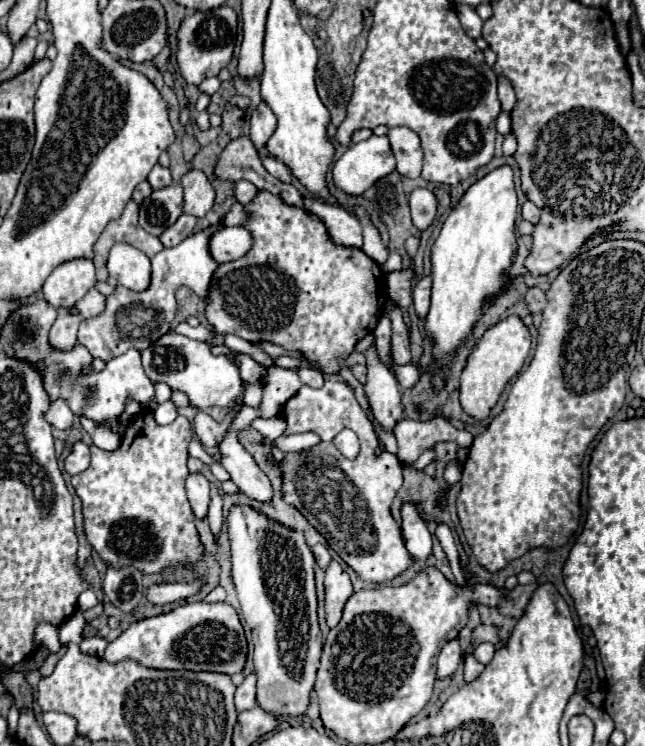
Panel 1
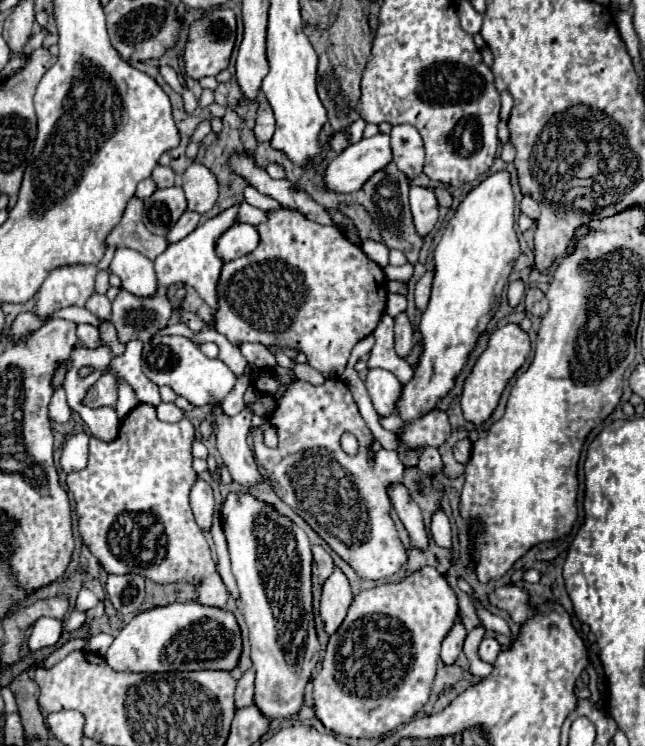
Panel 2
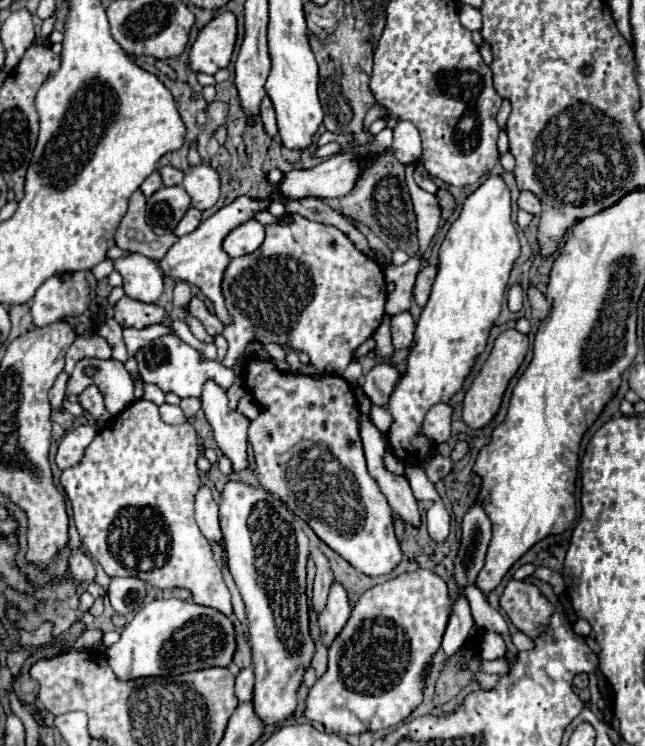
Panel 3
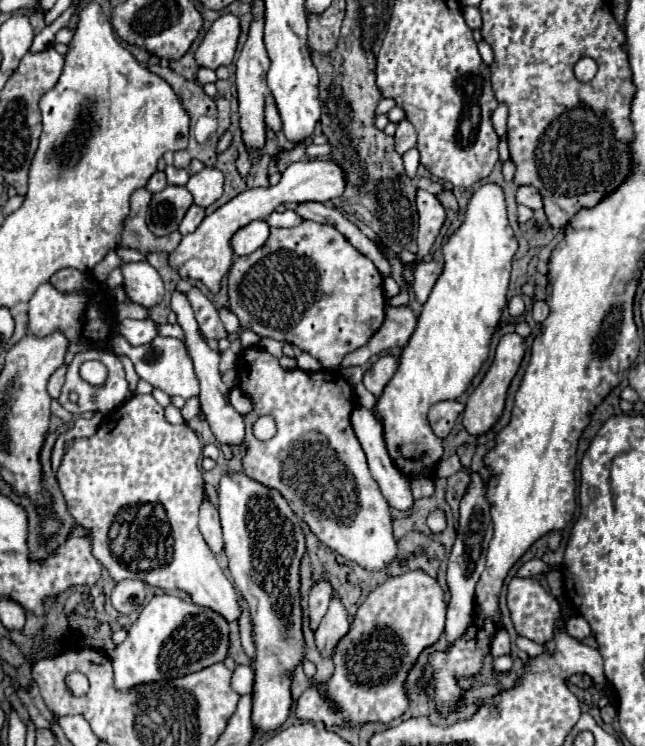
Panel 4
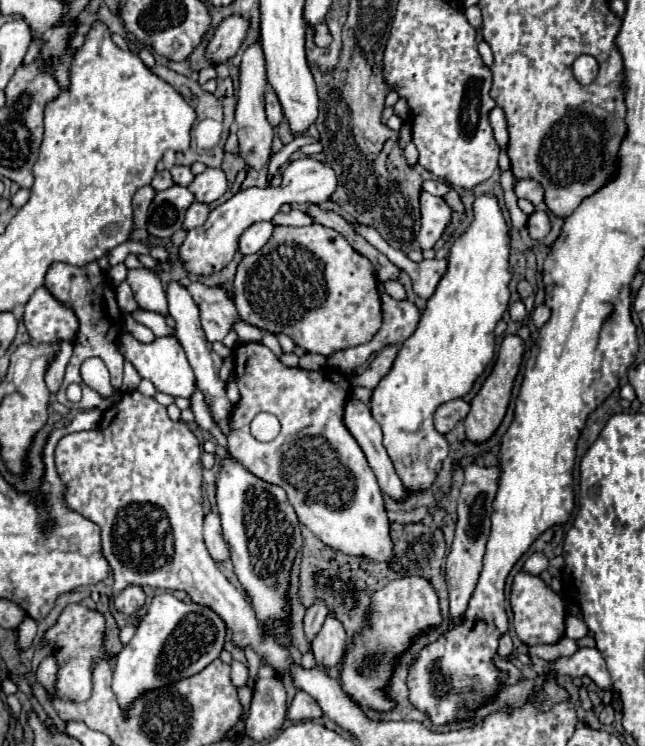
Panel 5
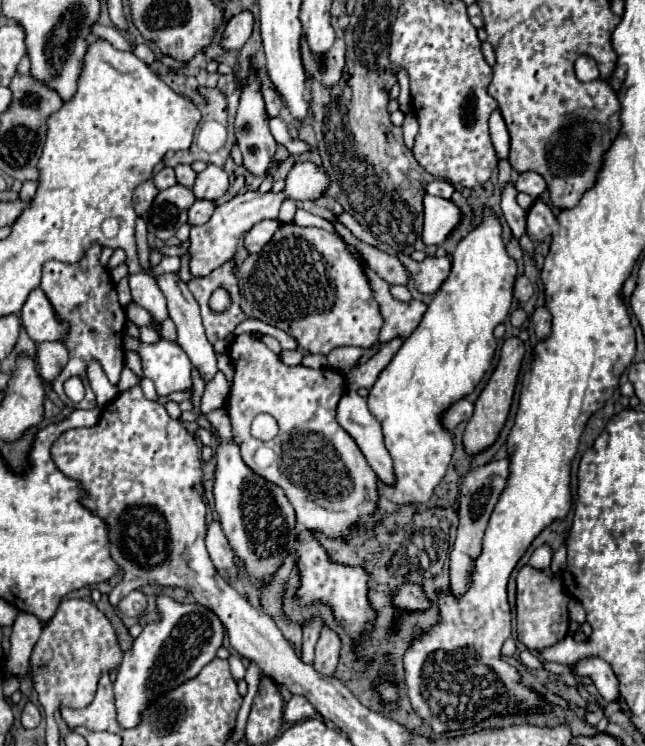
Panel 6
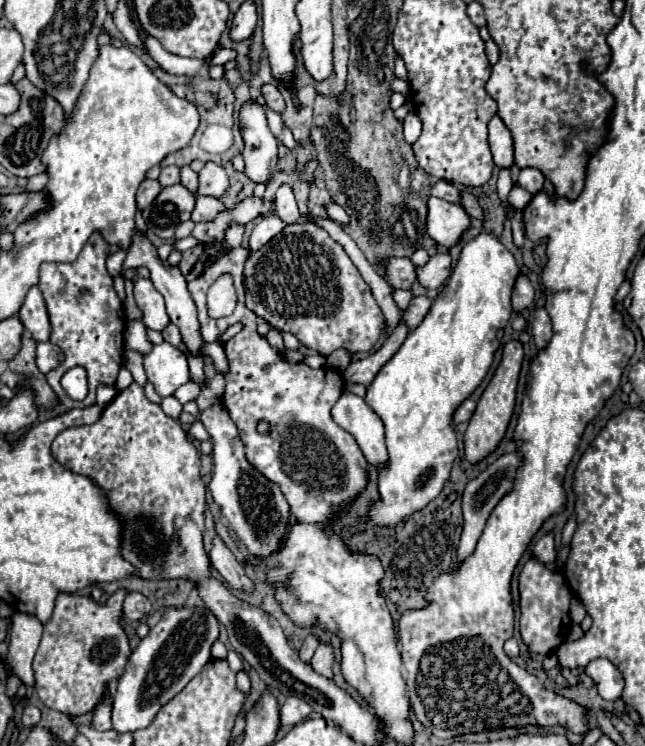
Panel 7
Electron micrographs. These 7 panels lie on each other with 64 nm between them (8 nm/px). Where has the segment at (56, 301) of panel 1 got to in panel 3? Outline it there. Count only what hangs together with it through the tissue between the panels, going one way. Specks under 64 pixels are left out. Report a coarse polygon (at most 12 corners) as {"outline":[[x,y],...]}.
{"outline":[[92,272],[52,276],[30,302],[36,328],[84,314]]}

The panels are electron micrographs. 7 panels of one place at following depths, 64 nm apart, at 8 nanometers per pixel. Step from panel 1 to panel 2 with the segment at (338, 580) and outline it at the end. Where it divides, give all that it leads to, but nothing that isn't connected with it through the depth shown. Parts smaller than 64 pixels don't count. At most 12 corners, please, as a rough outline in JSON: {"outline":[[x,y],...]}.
{"outline":[[338,568],[322,588],[320,618],[332,636],[352,604],[348,580]]}

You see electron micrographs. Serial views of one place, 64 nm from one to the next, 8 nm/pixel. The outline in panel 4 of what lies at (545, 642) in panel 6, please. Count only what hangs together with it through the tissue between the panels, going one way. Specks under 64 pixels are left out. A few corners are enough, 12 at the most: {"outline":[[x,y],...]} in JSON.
{"outline":[[512,578],[518,636],[554,638],[560,604],[536,578]]}

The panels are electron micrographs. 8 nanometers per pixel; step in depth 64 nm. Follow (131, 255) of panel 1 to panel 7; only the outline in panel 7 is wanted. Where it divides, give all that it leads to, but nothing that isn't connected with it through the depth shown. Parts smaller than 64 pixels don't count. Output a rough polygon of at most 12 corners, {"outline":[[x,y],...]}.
{"outline":[[134,278],[134,300],[146,328],[170,324],[164,298],[150,280]]}

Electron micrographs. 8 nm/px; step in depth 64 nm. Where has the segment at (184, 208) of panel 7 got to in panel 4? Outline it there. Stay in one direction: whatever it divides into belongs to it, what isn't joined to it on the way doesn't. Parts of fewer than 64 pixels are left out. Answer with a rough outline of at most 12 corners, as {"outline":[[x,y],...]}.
{"outline":[[184,186],[152,196],[148,228],[156,236],[178,230],[194,202]]}

